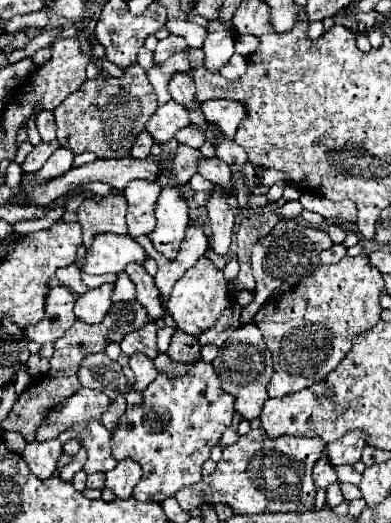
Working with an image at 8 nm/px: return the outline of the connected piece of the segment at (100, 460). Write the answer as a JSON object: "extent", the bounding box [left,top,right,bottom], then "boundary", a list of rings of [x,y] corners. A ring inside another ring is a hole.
{"extent":[59,423,117,475],"boundary":[[[103,423],[75,425],[73,431],[59,437],[59,441],[67,441],[67,439],[77,439],[83,447],[87,447],[89,457],[83,467],[83,471],[87,475],[93,475],[99,471],[105,473],[117,465],[117,461],[111,455],[111,435],[109,435],[109,431],[105,431]]]}

